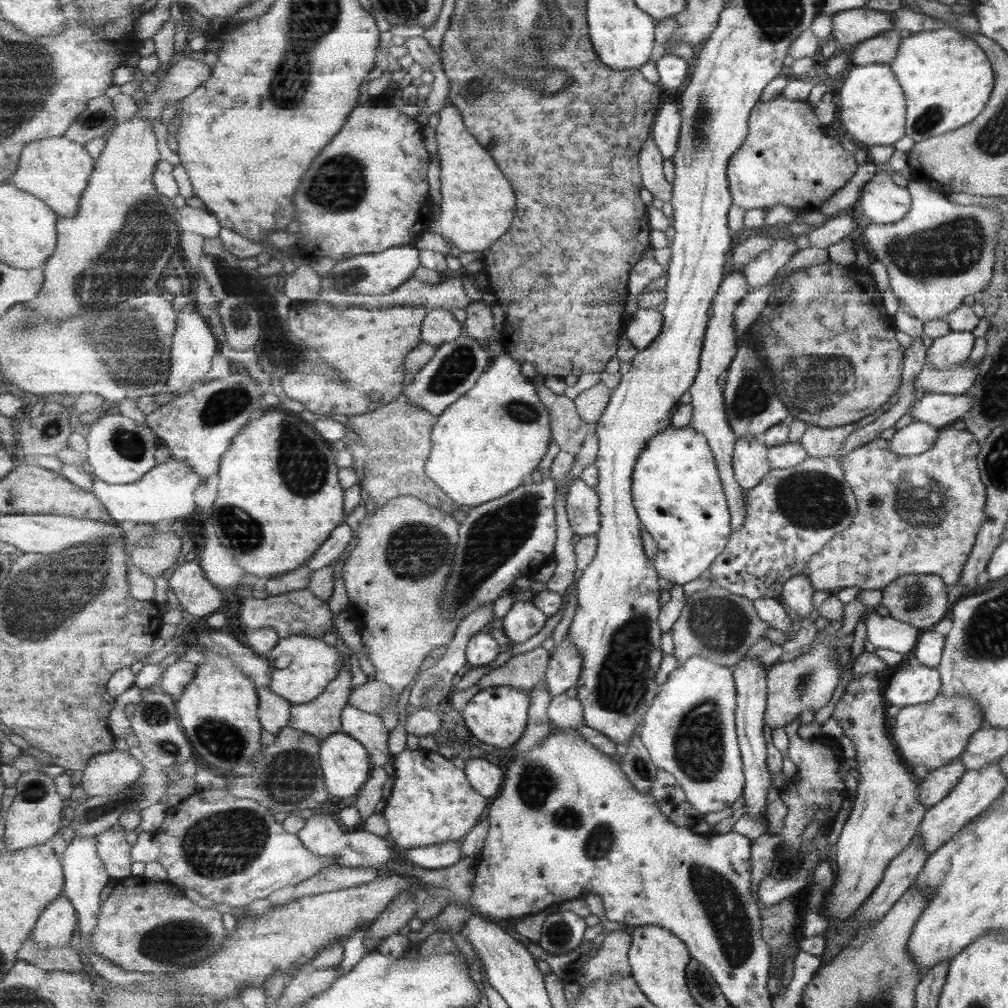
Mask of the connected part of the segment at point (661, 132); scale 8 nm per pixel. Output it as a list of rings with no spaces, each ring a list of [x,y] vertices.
[[[664,104],[653,127],[653,136],[666,160],[673,160],[679,152],[682,128],[680,104]]]

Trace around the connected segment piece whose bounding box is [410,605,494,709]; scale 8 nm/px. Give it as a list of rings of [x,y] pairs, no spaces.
[[[489,605],[484,609],[477,610],[471,614],[471,616],[459,624],[455,638],[453,642],[447,648],[445,655],[437,662],[436,665],[430,667],[426,671],[421,672],[417,678],[417,685],[411,691],[410,704],[412,709],[419,709],[422,707],[435,708],[440,703],[445,702],[451,697],[454,688],[454,678],[466,664],[469,663],[467,651],[472,641],[472,638],[479,633],[482,633],[484,629],[490,626],[493,620],[493,605]]]

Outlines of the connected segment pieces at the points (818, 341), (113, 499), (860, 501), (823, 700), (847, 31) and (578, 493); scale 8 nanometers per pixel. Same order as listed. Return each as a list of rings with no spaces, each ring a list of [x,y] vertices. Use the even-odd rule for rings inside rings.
[[[831,260],[825,264],[819,266],[812,266],[810,268],[800,268],[793,273],[788,274],[780,281],[778,288],[770,294],[768,302],[758,314],[758,318],[752,322],[748,331],[754,335],[754,341],[756,341],[756,347],[760,351],[760,357],[764,361],[768,360],[768,364],[772,366],[774,370],[774,380],[772,383],[776,385],[776,393],[778,397],[784,401],[784,405],[788,410],[791,418],[797,418],[798,420],[810,423],[811,425],[818,425],[822,428],[834,428],[840,425],[856,423],[858,420],[869,415],[877,415],[880,412],[880,408],[886,402],[890,400],[890,396],[894,395],[902,380],[902,367],[904,364],[904,350],[898,340],[896,339],[896,330],[893,326],[892,319],[887,317],[886,320],[878,318],[878,310],[885,312],[883,306],[882,294],[876,288],[875,282],[866,270],[857,269],[855,266],[840,266],[834,264]]]
[[[171,458],[150,471],[150,474],[132,484],[110,484],[94,475],[95,494],[108,506],[112,518],[118,522],[169,524],[180,516],[192,516],[196,512],[196,490],[204,482],[200,472],[196,474],[192,466]]]
[[[946,426],[940,428],[940,433],[934,441],[932,448],[926,450],[922,454],[916,456],[896,456],[888,450],[888,442],[881,438],[876,437],[874,440],[863,444],[862,446],[848,451],[842,455],[840,459],[840,466],[842,466],[842,472],[844,472],[844,478],[848,486],[850,486],[857,502],[857,511],[854,521],[850,524],[845,531],[836,533],[824,546],[822,550],[819,550],[815,555],[812,555],[809,563],[807,564],[808,580],[813,589],[819,590],[836,590],[836,588],[846,588],[848,586],[857,586],[864,590],[882,590],[886,585],[890,584],[893,580],[896,580],[899,576],[905,574],[936,574],[942,578],[942,582],[951,587],[958,583],[960,576],[962,576],[962,570],[964,570],[964,564],[970,556],[972,547],[975,545],[978,531],[984,521],[984,505],[986,505],[986,488],[981,480],[977,458],[980,452],[980,442],[978,442],[972,433],[966,429],[957,430],[954,426]]]
[[[829,620],[830,624],[817,632],[816,642],[810,644],[810,650],[794,660],[773,664],[767,672],[767,705],[764,722],[770,728],[785,728],[788,724],[797,723],[799,715],[804,710],[820,710],[824,708],[840,682],[843,674],[843,664],[846,657],[841,649],[837,649],[832,640],[837,637],[841,620]],[[838,655],[843,655],[838,657]]]
[[[853,8],[832,16],[832,39],[853,47],[886,30],[895,29],[894,13],[874,9]]]
[[[581,476],[569,486],[567,509],[576,534],[597,536],[602,530],[600,493]]]

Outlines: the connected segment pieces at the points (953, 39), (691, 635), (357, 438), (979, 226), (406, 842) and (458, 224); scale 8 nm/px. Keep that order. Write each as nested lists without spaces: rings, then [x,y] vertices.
[[[945,26],[941,29],[920,31],[901,39],[894,60],[889,63],[898,83],[902,85],[907,104],[905,136],[915,142],[950,133],[972,122],[984,110],[994,90],[994,69],[980,45],[958,29]]]
[[[712,582],[705,590],[694,593],[688,599],[687,606],[683,610],[682,617],[674,626],[672,634],[676,646],[676,657],[678,664],[688,662],[690,658],[698,655],[718,663],[724,668],[733,667],[733,664],[742,659],[742,655],[746,655],[747,651],[765,636],[764,631],[770,626],[763,622],[757,616],[757,610],[753,606],[753,601],[748,600],[744,596],[732,594],[732,592],[722,588],[719,584]]]
[[[405,393],[391,404],[382,406],[378,411],[352,416],[346,422],[346,438],[335,444],[338,451],[350,447],[356,456],[353,468],[358,472],[361,485],[370,494],[377,507],[384,507],[390,500],[399,496],[420,497],[438,508],[454,512],[458,508],[472,510],[472,506],[461,506],[452,500],[446,490],[430,478],[426,465],[433,451],[433,434],[440,416],[434,416],[421,407],[412,405]]]
[[[905,178],[903,181],[911,195],[910,211],[895,223],[876,225],[868,222],[864,230],[864,240],[868,240],[872,259],[879,260],[886,267],[891,290],[897,298],[904,300],[908,313],[923,321],[942,319],[946,313],[958,308],[966,295],[981,291],[989,285],[996,263],[1002,212],[998,206],[996,210],[991,210],[976,204],[954,204],[951,198],[931,188],[926,181],[912,178]]]
[[[421,748],[415,751],[406,750],[403,754],[395,756],[394,768],[394,788],[382,814],[389,823],[389,833],[401,848],[414,849],[448,841],[464,841],[466,835],[482,821],[484,812],[490,808],[490,800],[473,787],[466,770],[458,768],[452,760],[445,758],[438,751]]]
[[[449,104],[437,117],[435,125],[439,156],[444,160],[444,206],[442,218],[434,221],[428,231],[451,239],[463,251],[481,255],[512,228],[518,212],[516,190],[490,150],[486,150],[468,128],[461,109]]]

